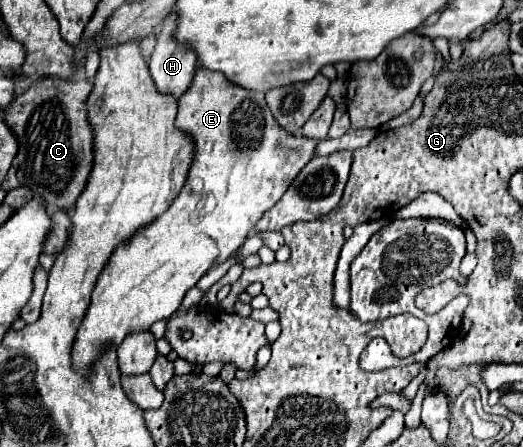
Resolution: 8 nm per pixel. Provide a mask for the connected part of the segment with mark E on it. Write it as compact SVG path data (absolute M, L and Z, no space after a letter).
M203 67L197 69L193 83L179 97L179 113L175 123L181 131L189 131L197 145L197 155L193 167L189 169L189 179L165 215L161 215L157 223L145 227L145 231L141 231L141 235L137 235L129 247L121 247L121 251L113 255L113 263L109 263L109 267L105 267L101 273L101 279L97 281L97 287L91 295L91 305L73 345L73 367L81 373L87 373L87 369L93 365L93 359L97 359L107 343L119 345L129 331L145 331L155 321L169 317L181 305L185 293L195 287L195 283L211 267L221 265L241 247L247 233L255 227L263 213L281 199L289 183L313 159L315 147L319 145L317 139L285 133L267 107L265 93L233 85L229 79L225 79L225 75Z

